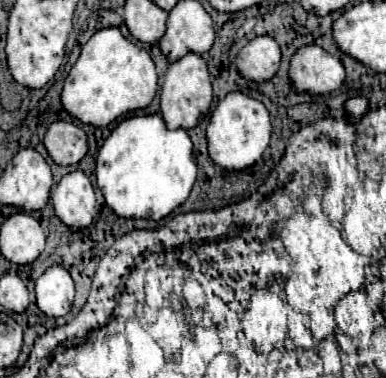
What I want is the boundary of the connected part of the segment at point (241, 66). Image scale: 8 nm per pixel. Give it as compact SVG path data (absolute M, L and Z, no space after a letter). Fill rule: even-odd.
M254 37L248 45L238 53L238 71L242 77L252 81L266 81L272 79L280 67L280 45L268 37Z

